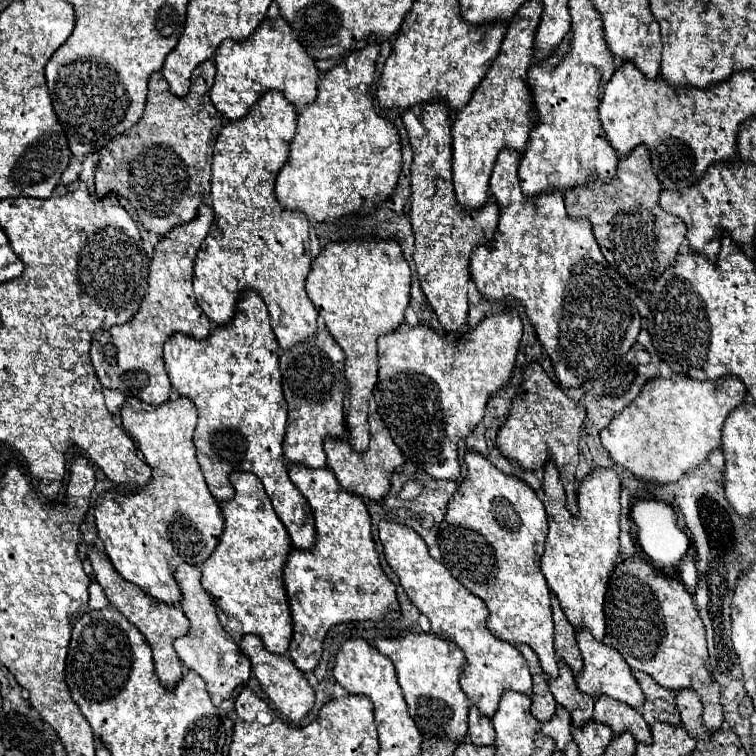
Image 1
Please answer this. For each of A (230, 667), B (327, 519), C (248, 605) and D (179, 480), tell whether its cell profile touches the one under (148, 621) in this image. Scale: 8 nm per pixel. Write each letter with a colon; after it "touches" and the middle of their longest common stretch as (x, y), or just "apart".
A: touches (181, 636)
B: apart
C: apart
D: touches (136, 584)

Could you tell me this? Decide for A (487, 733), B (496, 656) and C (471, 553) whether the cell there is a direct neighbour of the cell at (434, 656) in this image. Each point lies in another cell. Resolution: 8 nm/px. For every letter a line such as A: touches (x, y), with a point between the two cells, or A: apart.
A: touches (467, 721)
B: touches (462, 667)
C: apart

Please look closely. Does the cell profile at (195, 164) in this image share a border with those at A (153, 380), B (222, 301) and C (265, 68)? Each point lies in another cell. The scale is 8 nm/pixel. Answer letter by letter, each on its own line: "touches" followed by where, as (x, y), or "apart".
A: touches (183, 222)
B: touches (212, 157)
C: touches (210, 89)

